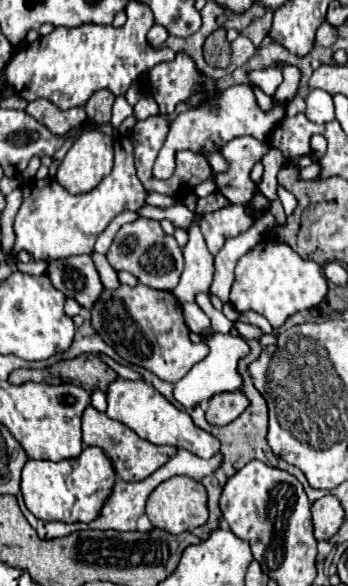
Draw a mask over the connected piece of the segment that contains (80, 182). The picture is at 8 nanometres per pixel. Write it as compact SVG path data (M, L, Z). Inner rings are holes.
M88 129L84 131L74 145L68 149L66 157L62 159L62 163L58 165L56 171L56 181L72 195L80 195L80 193L88 193L94 187L98 187L98 183L112 171L112 163L114 163L114 149L112 149L112 137L96 131L96 129Z

